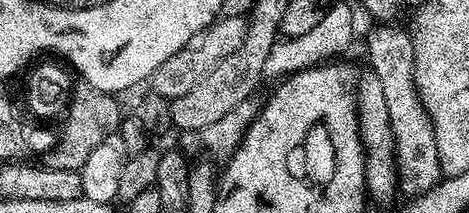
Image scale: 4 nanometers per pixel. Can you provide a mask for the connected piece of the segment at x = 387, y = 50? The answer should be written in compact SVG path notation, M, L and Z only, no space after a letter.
M379 23L375 30L367 37L367 57L369 67L381 79L382 90L385 91L385 101L389 107L389 117L392 129L395 131L396 167L398 169L398 188L409 195L428 193L441 180L441 166L437 155L437 139L435 138L435 124L430 115L423 110L423 103L419 100L419 93L415 90L415 42L412 36L403 29L398 29L395 23Z

